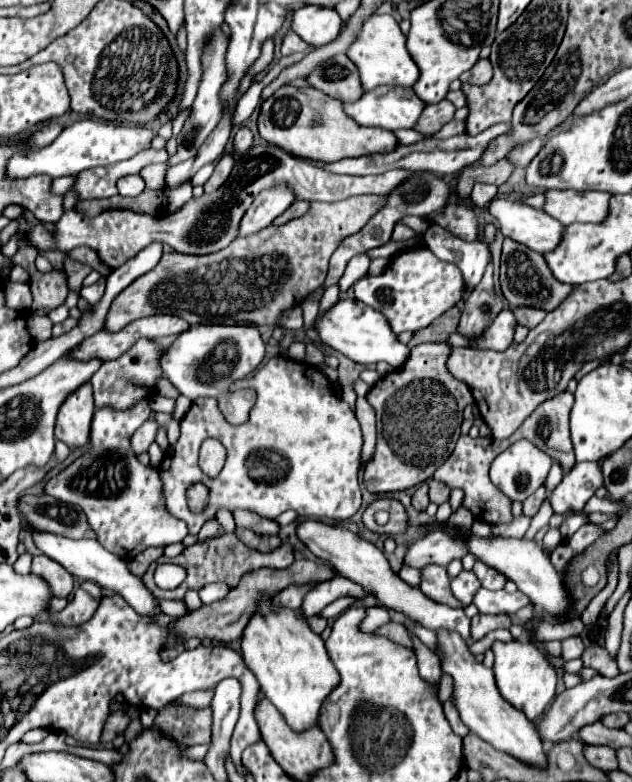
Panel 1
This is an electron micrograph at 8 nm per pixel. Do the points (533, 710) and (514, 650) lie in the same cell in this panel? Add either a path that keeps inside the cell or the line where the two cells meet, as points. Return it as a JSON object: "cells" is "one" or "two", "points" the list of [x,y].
{"cells":"one","points":[[522,680]]}

